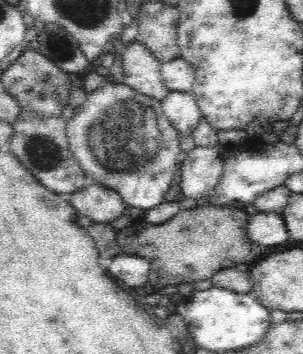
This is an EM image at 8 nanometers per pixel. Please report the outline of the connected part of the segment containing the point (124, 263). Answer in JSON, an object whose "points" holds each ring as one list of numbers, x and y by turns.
{"points":[[119,255,115,257,109,267,109,273,115,279,121,279,129,287,141,287,149,281,151,262,144,257,133,255]]}

